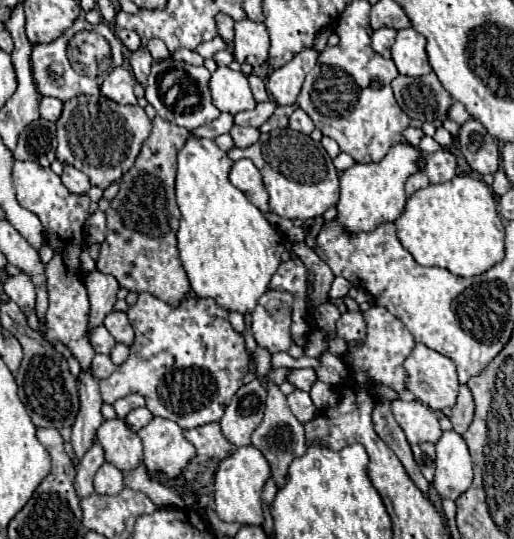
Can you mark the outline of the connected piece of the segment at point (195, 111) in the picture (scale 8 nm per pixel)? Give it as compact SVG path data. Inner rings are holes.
M170 58L160 60L160 62L152 62L152 74L150 74L148 86L146 86L146 100L156 108L160 118L164 118L168 122L174 122L176 126L182 126L186 130L194 130L198 126L210 124L214 118L220 116L220 110L212 104L212 96L210 96L210 88L208 88L210 76L212 74L204 66L200 66L200 68L190 66L190 64L176 66L176 62L172 62ZM170 72L172 74L178 72L180 78L176 80L174 86L170 86L166 92L162 92L162 78Z

